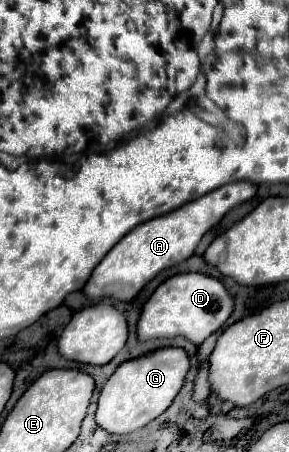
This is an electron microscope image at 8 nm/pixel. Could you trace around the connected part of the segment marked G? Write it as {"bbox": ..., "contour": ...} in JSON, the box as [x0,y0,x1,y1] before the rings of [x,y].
{"bbox":[96,348,190,434],"contour":[[[160,348],[144,358],[120,364],[100,392],[96,410],[98,426],[110,434],[128,434],[144,428],[172,404],[184,384],[188,368],[190,362],[182,348]]]}

